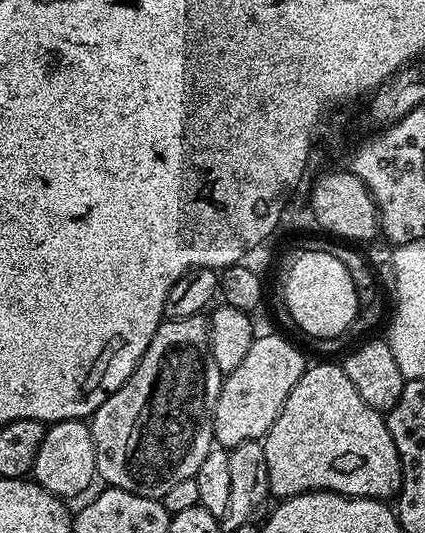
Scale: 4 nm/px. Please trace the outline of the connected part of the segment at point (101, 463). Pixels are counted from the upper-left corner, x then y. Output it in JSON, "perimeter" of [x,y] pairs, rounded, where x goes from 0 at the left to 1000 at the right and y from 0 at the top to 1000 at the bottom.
{"perimeter":[[[480,589],[400,597],[379,604],[353,638],[353,653],[329,670],[311,704],[221,771],[212,786],[226,887],[256,914],[315,923],[325,931],[384,936],[409,908],[459,897],[475,863],[504,842],[499,782],[518,741],[522,704],[494,660],[489,600]]]}

